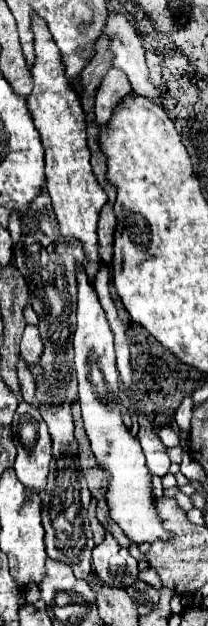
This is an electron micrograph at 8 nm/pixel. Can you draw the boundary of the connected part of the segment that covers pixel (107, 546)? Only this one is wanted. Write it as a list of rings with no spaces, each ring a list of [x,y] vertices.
[[[106,532],[104,542],[92,550],[92,568],[106,584],[114,586],[130,586],[138,578],[138,562],[110,532]]]

